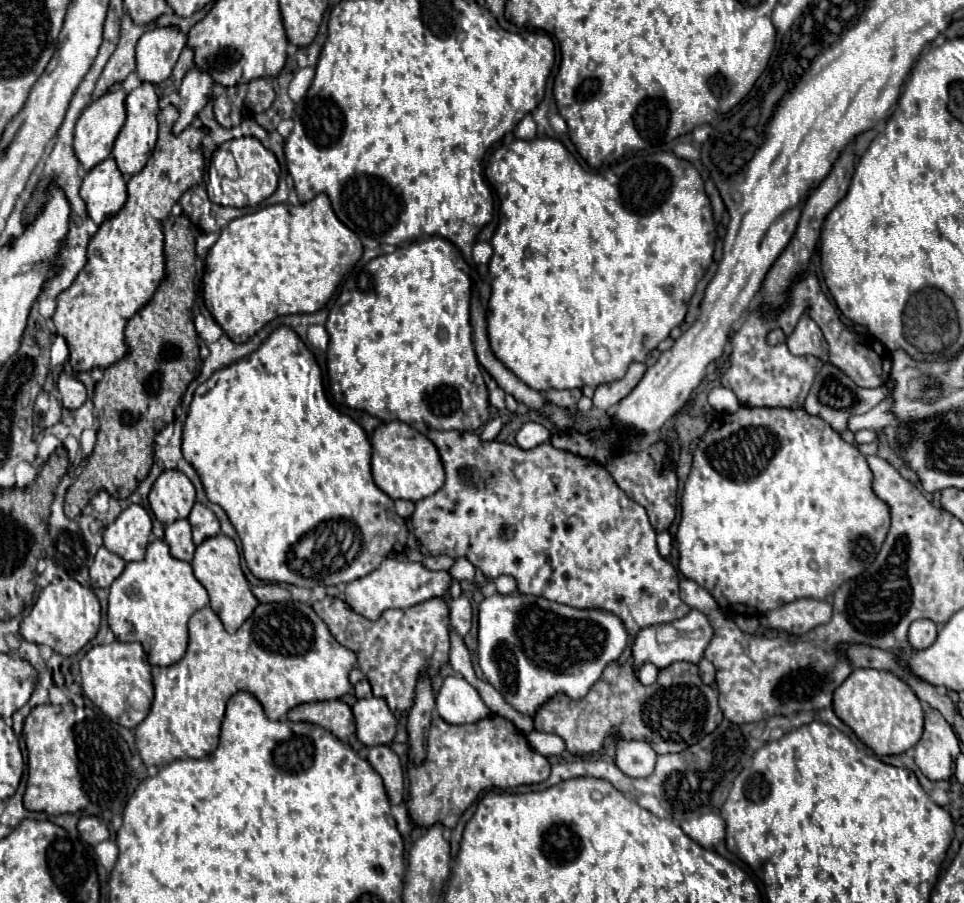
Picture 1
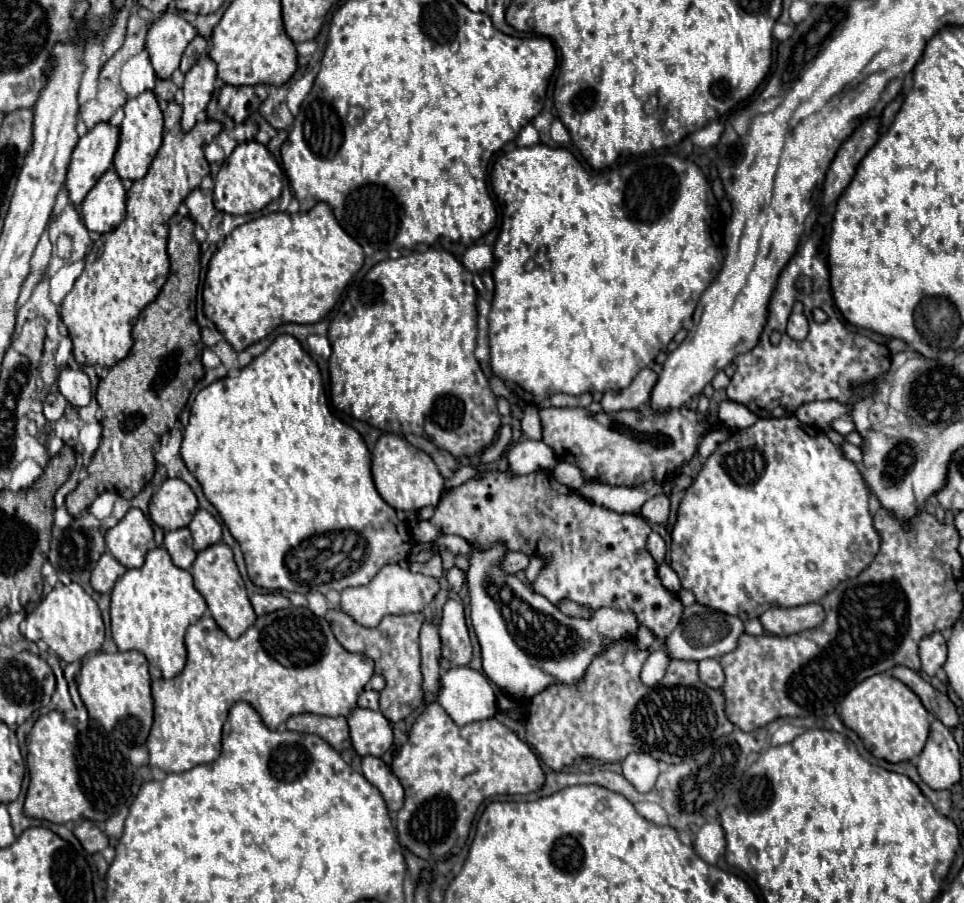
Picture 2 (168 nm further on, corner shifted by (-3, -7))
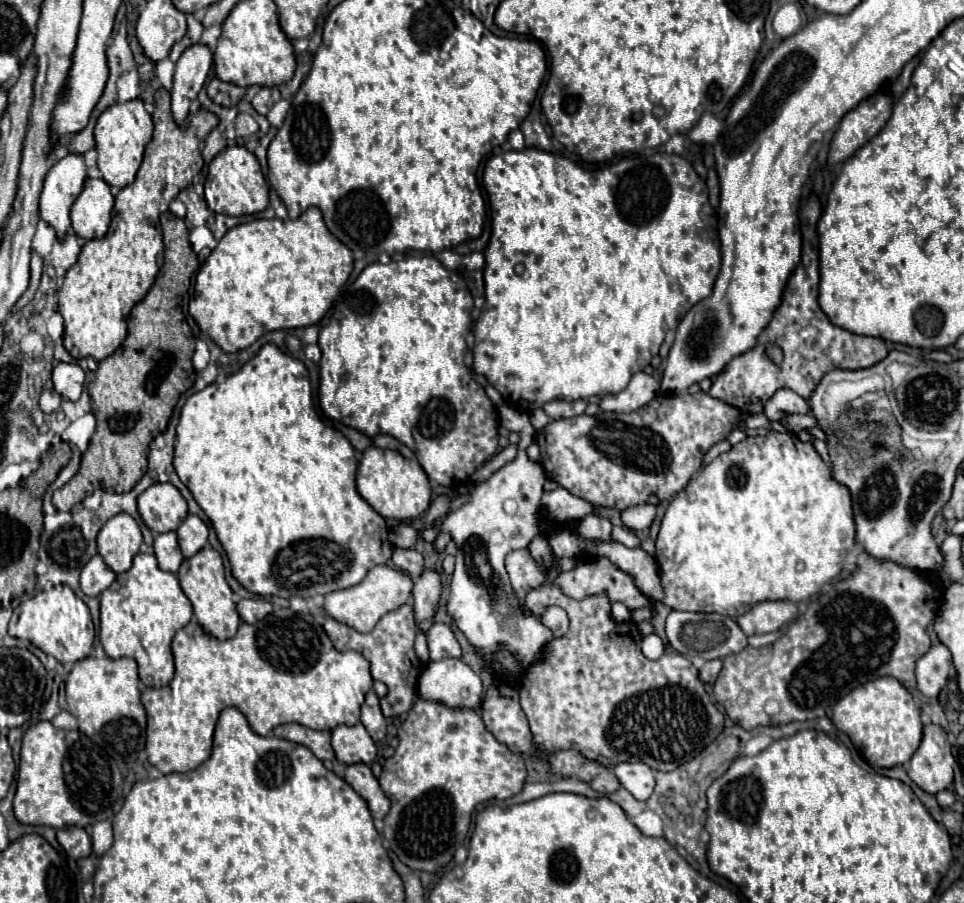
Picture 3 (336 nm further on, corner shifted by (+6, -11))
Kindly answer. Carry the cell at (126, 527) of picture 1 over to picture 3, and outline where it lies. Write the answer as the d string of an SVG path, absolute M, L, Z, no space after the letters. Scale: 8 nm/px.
M126 512L110 518L98 532L98 554L116 574L130 570L132 560L140 550L140 544L140 526Z

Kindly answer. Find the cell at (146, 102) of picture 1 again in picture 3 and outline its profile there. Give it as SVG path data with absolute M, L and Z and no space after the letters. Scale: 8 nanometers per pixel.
M134 98L124 104L114 104L100 114L98 124L94 128L94 138L96 138L98 168L102 172L102 178L110 186L124 188L134 180L146 144L152 140L152 116L144 110L144 102L140 98Z

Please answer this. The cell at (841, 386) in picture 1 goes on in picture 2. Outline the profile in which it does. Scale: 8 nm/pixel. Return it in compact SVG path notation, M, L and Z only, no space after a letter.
M835 400L829 402L805 402L795 410L795 416L809 426L817 426L821 430L829 430L829 422L841 416L847 416L847 404L839 404Z

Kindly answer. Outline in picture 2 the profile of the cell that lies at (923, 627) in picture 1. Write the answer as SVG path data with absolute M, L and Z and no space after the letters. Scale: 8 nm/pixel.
M933 632L931 636L925 636L919 644L919 656L923 664L923 672L927 676L935 676L945 660L947 660L947 642L939 632Z

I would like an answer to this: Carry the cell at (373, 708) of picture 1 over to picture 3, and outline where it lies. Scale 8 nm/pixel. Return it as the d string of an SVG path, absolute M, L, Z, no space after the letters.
M362 724L338 726L332 730L332 748L340 764L372 764L376 760L378 748Z

